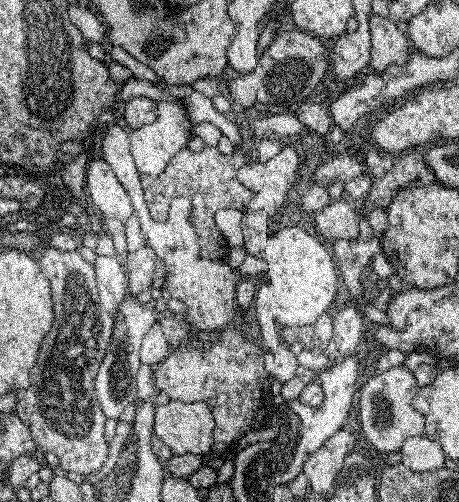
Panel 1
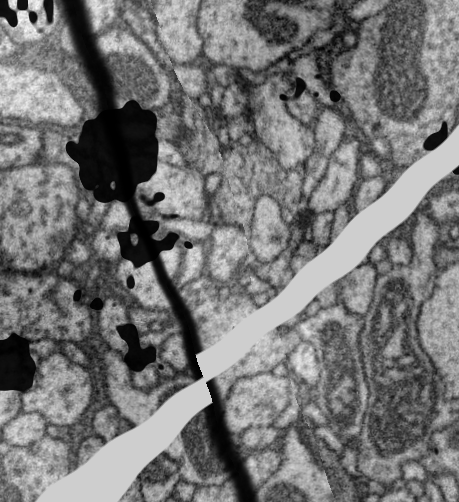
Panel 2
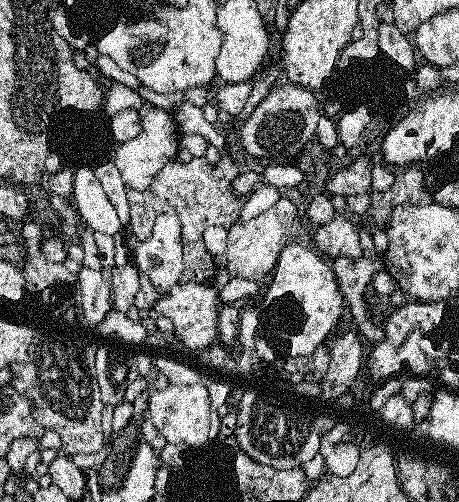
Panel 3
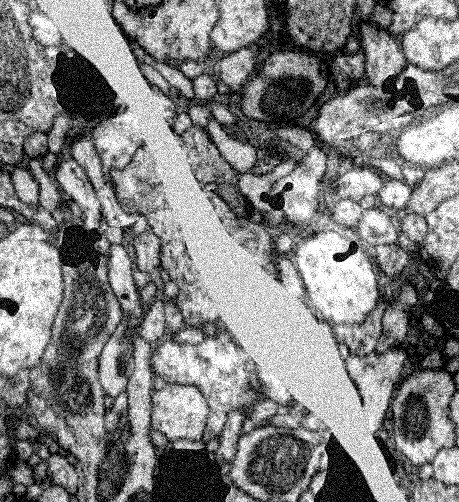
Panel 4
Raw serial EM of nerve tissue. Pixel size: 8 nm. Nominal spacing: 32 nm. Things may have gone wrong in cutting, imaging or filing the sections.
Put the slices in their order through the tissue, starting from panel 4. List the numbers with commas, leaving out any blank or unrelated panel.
4, 1, 3, 2

